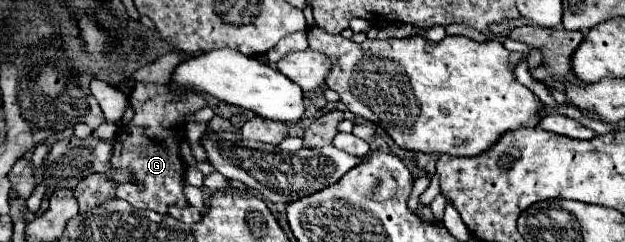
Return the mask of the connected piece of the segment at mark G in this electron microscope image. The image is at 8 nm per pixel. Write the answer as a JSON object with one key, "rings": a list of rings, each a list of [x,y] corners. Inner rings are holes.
{"rings":[[[138,82],[130,94],[130,104],[134,108],[134,118],[128,124],[128,128],[122,128],[122,132],[114,138],[114,154],[112,154],[112,166],[114,168],[128,168],[136,182],[114,186],[110,178],[104,174],[94,174],[74,188],[74,196],[78,200],[80,212],[86,212],[94,206],[100,206],[102,202],[110,198],[122,198],[130,202],[134,208],[148,208],[158,214],[166,214],[168,206],[188,206],[182,182],[184,182],[184,164],[180,158],[180,132],[174,126],[174,122],[182,120],[184,116],[196,112],[204,98],[196,92],[186,92],[184,96],[176,98],[170,94],[172,88],[160,86],[160,84],[142,84]],[[138,184],[142,184],[142,190],[138,190]]]}

